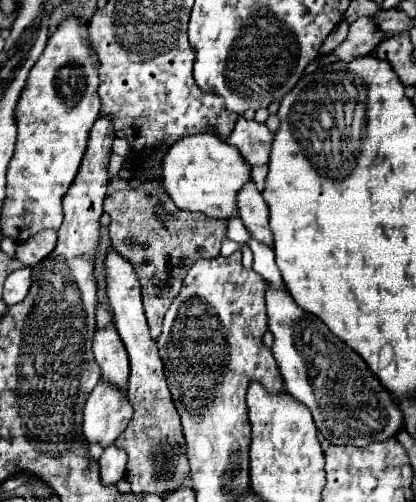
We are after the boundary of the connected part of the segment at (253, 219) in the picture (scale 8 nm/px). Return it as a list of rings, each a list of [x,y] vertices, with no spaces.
[[[255,180],[245,182],[245,186],[237,192],[237,208],[251,236],[263,244],[273,244],[273,236],[269,230],[269,208],[267,202],[261,198]]]

